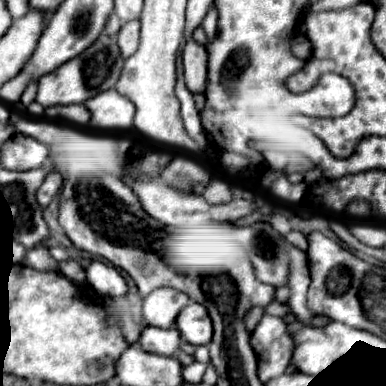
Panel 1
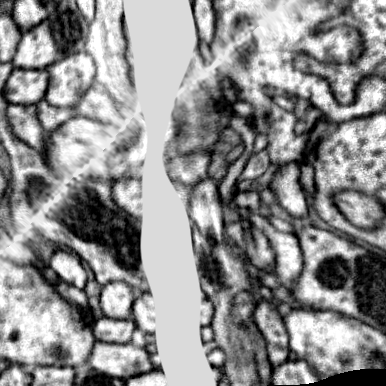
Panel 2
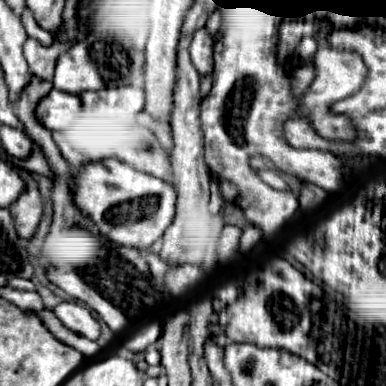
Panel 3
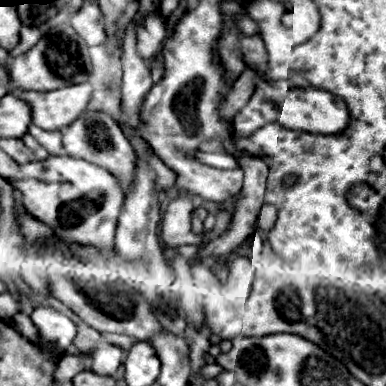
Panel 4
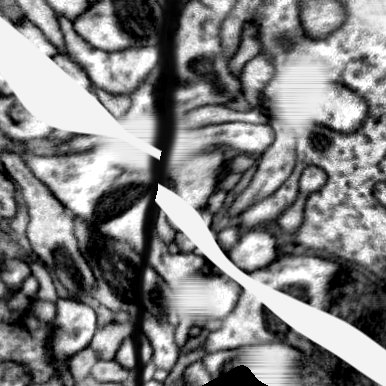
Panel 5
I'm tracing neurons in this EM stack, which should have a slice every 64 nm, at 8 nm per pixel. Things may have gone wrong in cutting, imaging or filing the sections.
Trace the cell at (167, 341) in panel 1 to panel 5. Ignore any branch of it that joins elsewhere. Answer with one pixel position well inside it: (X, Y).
(103, 371)

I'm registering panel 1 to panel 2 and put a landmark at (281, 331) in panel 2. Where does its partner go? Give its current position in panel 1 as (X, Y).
(278, 348)

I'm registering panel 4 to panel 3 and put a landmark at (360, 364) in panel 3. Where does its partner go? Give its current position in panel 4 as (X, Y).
(360, 343)

